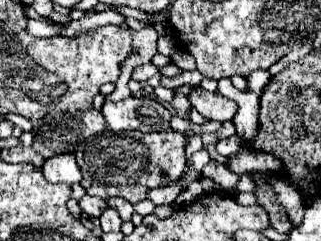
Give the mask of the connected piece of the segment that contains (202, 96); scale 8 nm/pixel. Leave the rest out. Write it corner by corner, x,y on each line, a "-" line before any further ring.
197,87
189,93
189,101
205,119
225,123
225,121
233,121
235,113
237,113
237,103
235,101
231,101
223,95
209,93
201,87

